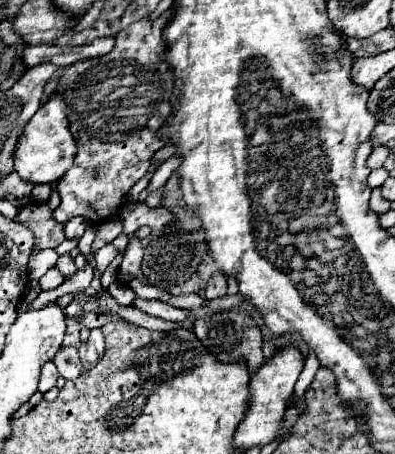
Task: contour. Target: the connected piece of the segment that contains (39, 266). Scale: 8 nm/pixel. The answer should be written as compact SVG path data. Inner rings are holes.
M45 249L45 251L33 253L29 259L29 277L43 277L47 273L47 269L55 267L57 257L59 255L55 249Z

